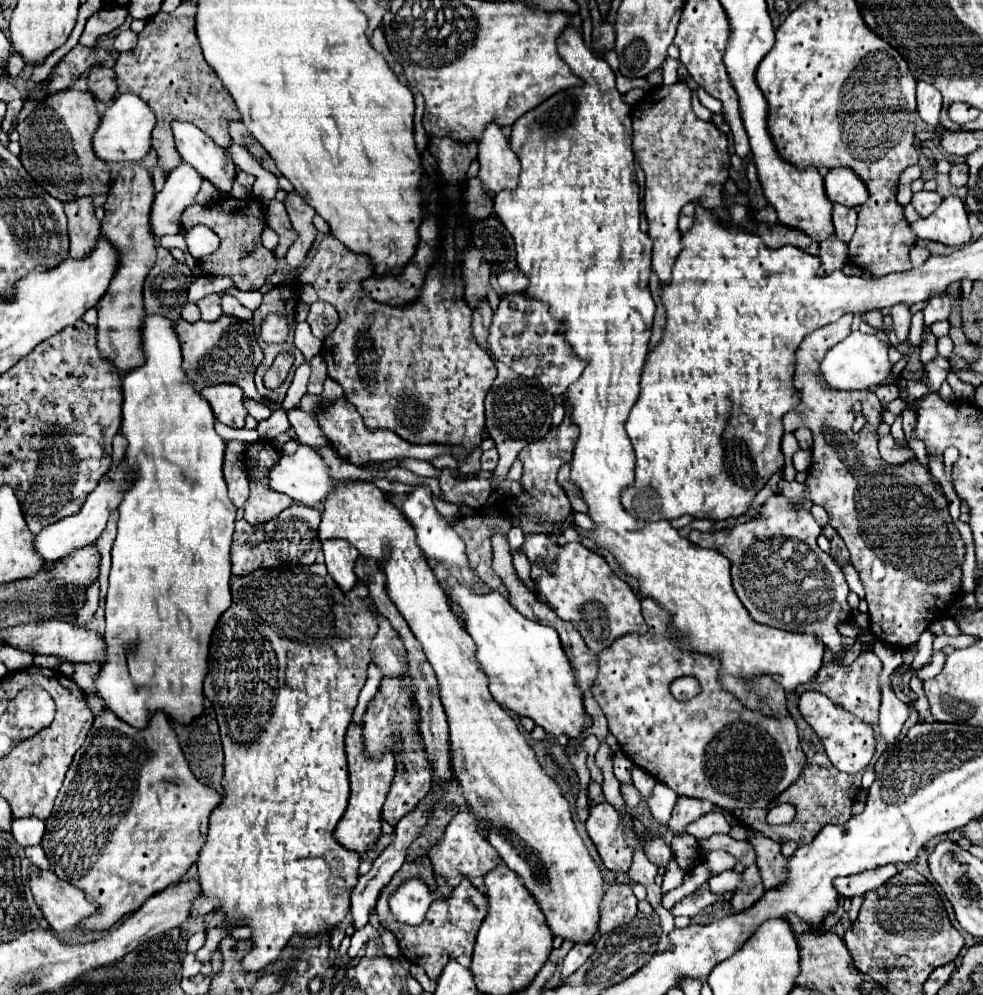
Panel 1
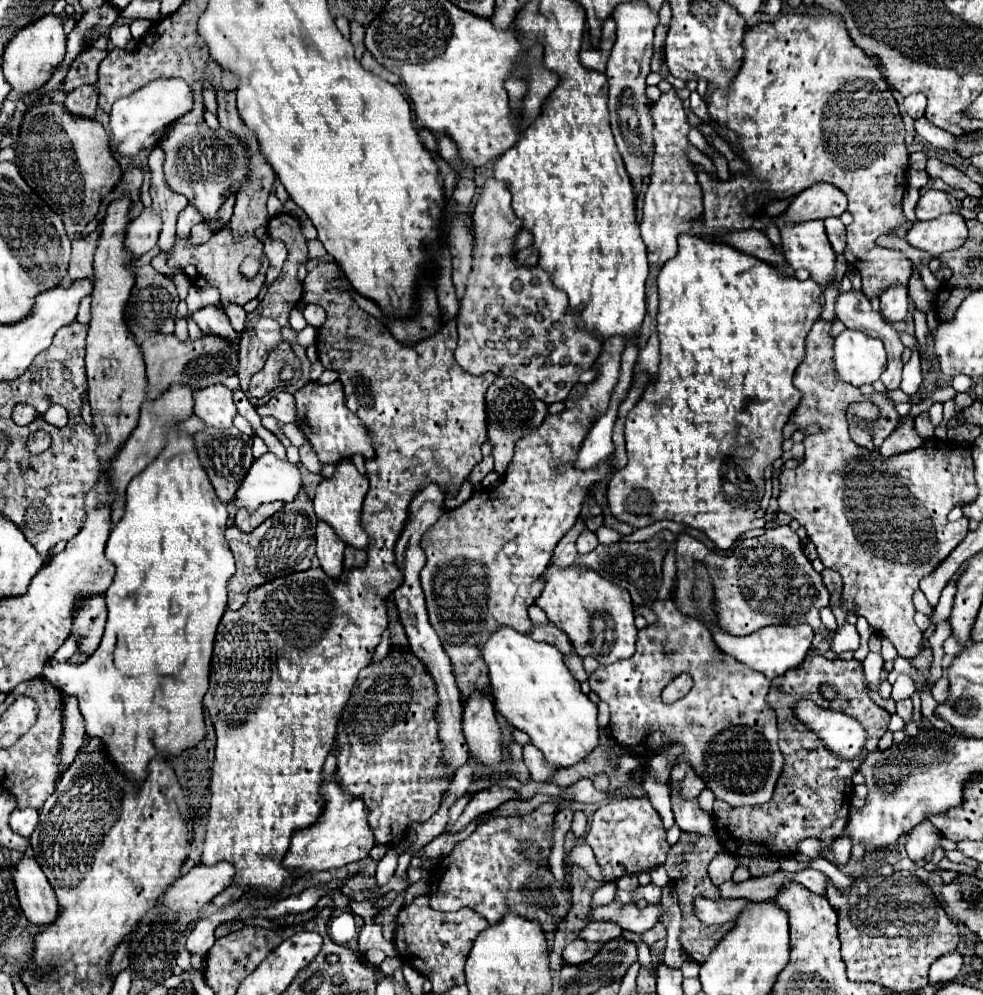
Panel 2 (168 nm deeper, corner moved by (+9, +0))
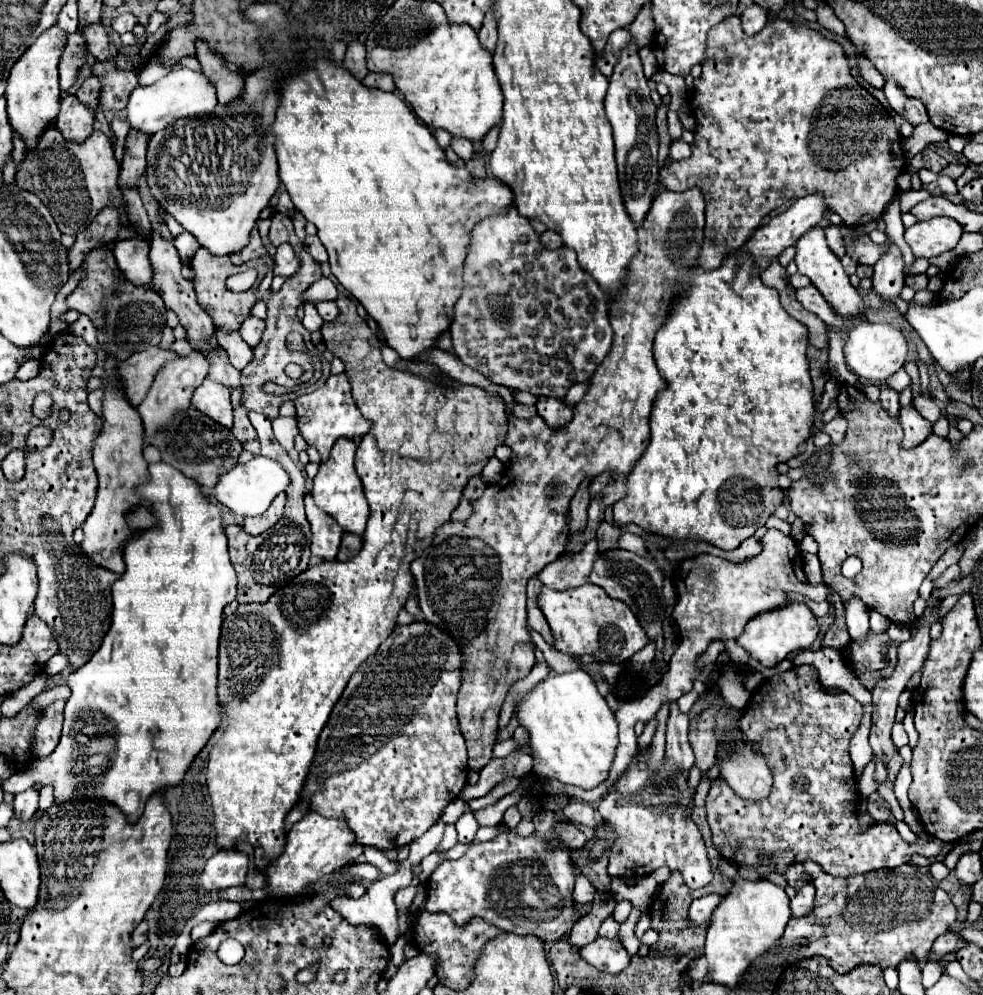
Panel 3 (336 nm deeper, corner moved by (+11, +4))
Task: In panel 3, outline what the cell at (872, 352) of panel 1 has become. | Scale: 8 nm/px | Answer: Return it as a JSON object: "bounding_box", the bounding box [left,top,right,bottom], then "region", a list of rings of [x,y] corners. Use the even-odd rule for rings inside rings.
{"bounding_box":[845,322,907,382],"region":[[[863,322],[849,328],[845,338],[845,360],[851,366],[855,374],[861,378],[867,378],[871,382],[885,382],[891,374],[895,374],[899,368],[903,368],[907,360],[907,340],[905,334],[899,328],[893,328],[887,322]]]}

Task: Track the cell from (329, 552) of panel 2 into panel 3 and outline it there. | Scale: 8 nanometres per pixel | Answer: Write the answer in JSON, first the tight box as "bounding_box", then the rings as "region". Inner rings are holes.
{"bounding_box":[305,494,343,560],"region":[[[305,494],[305,514],[311,524],[311,552],[323,560],[335,560],[343,528],[335,518],[315,506],[311,494]]]}

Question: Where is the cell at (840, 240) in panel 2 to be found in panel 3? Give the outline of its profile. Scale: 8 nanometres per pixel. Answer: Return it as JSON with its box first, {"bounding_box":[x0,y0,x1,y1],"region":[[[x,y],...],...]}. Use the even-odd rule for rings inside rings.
{"bounding_box":[825,226,845,258],"region":[[[827,226],[827,228],[825,228],[825,236],[827,236],[827,246],[831,248],[831,252],[833,252],[837,258],[843,258],[843,256],[845,256],[845,244],[843,244],[839,226]]]}

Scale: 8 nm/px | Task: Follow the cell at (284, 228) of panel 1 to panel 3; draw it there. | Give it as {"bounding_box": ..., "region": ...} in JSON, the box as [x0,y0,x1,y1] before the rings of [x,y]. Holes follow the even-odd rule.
{"bounding_box":[271,244,301,292],"region":[[[281,244],[275,254],[275,276],[273,276],[271,290],[277,292],[283,286],[283,282],[299,270],[299,266],[301,266],[301,260],[297,258],[295,250],[289,244]]]}

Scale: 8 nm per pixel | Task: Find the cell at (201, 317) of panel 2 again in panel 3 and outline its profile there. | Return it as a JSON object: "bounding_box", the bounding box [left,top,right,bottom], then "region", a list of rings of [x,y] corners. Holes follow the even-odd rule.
{"bounding_box":[215,330,253,370],"region":[[[215,330],[217,334],[217,340],[219,340],[219,346],[227,352],[229,356],[229,362],[237,368],[237,370],[243,370],[249,362],[251,362],[251,356],[253,356],[253,348],[247,346],[239,332],[231,332],[231,334],[223,334],[219,330]]]}

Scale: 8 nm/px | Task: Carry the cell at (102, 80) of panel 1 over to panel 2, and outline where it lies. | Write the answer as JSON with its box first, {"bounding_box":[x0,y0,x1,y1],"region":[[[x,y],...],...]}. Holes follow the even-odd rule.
{"bounding_box":[65,86,99,118],"region":[[[81,86],[81,88],[75,88],[73,92],[67,94],[65,106],[75,116],[93,118],[95,110],[97,110],[97,98],[99,98],[99,94],[97,94],[95,86]]]}

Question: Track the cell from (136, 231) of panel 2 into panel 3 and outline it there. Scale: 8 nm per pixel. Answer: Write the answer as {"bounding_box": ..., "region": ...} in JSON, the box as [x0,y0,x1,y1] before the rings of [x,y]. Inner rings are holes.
{"bounding_box":[113,236,159,294],"region":[[[137,236],[133,240],[115,242],[113,256],[115,256],[119,270],[125,274],[127,280],[131,280],[131,284],[151,288],[153,292],[159,294],[159,288],[151,284],[153,272],[149,264],[149,244],[143,236]]]}

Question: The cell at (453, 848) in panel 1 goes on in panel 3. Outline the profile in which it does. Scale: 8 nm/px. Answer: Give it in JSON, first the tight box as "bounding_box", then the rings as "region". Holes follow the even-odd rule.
{"bounding_box":[425,810,587,942],"region":[[[545,810],[539,816],[535,816],[535,834],[529,838],[519,838],[513,832],[501,832],[497,838],[489,840],[489,842],[473,842],[469,844],[467,852],[459,858],[459,860],[443,860],[433,874],[427,880],[427,904],[425,910],[427,912],[445,912],[453,918],[453,922],[457,926],[465,926],[471,918],[479,916],[485,922],[505,930],[505,932],[515,932],[515,934],[531,934],[537,936],[543,942],[555,942],[559,940],[565,932],[569,932],[573,928],[573,924],[577,922],[579,914],[575,912],[575,904],[571,898],[571,892],[575,886],[575,873],[573,862],[569,858],[567,850],[553,850],[547,852],[545,844],[551,838],[559,838],[561,846],[565,848],[583,848],[587,838],[585,834],[569,824],[561,824],[555,830],[553,828],[553,812]],[[563,886],[565,886],[565,894],[569,894],[569,898],[561,898],[563,894]]]}

